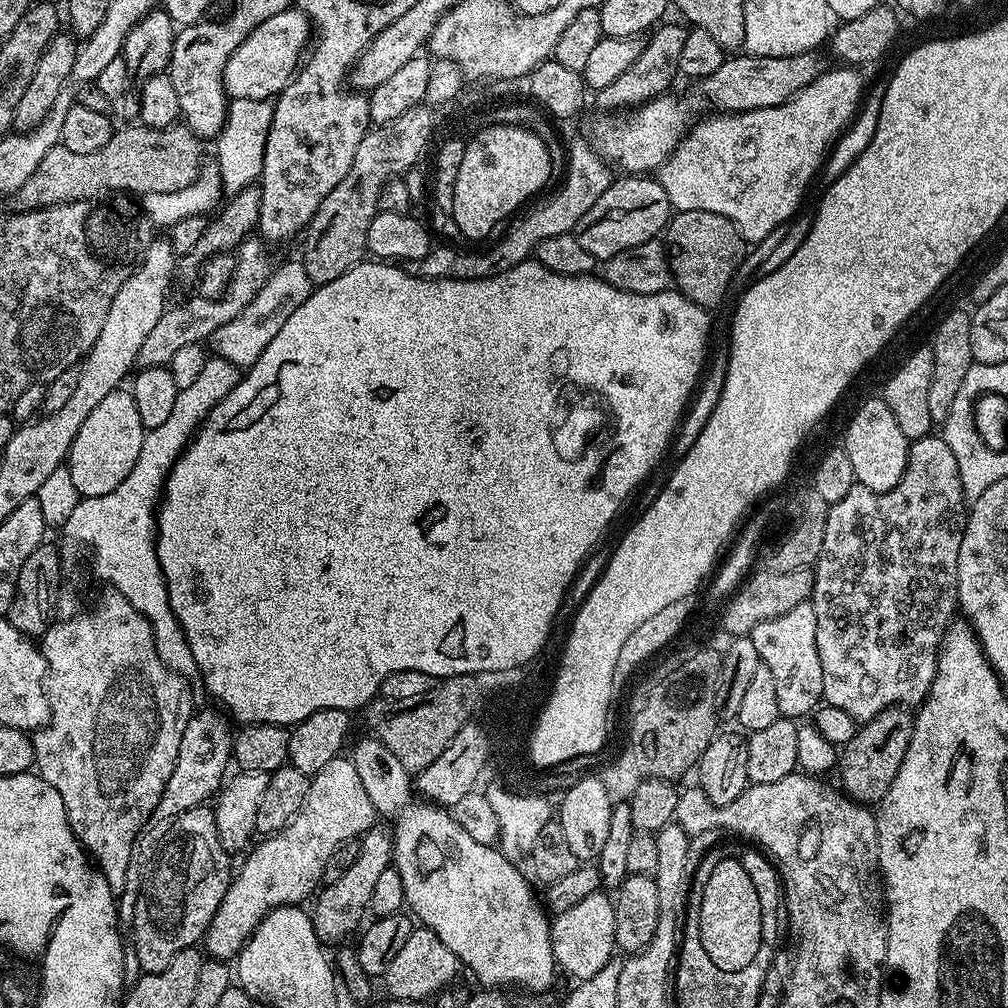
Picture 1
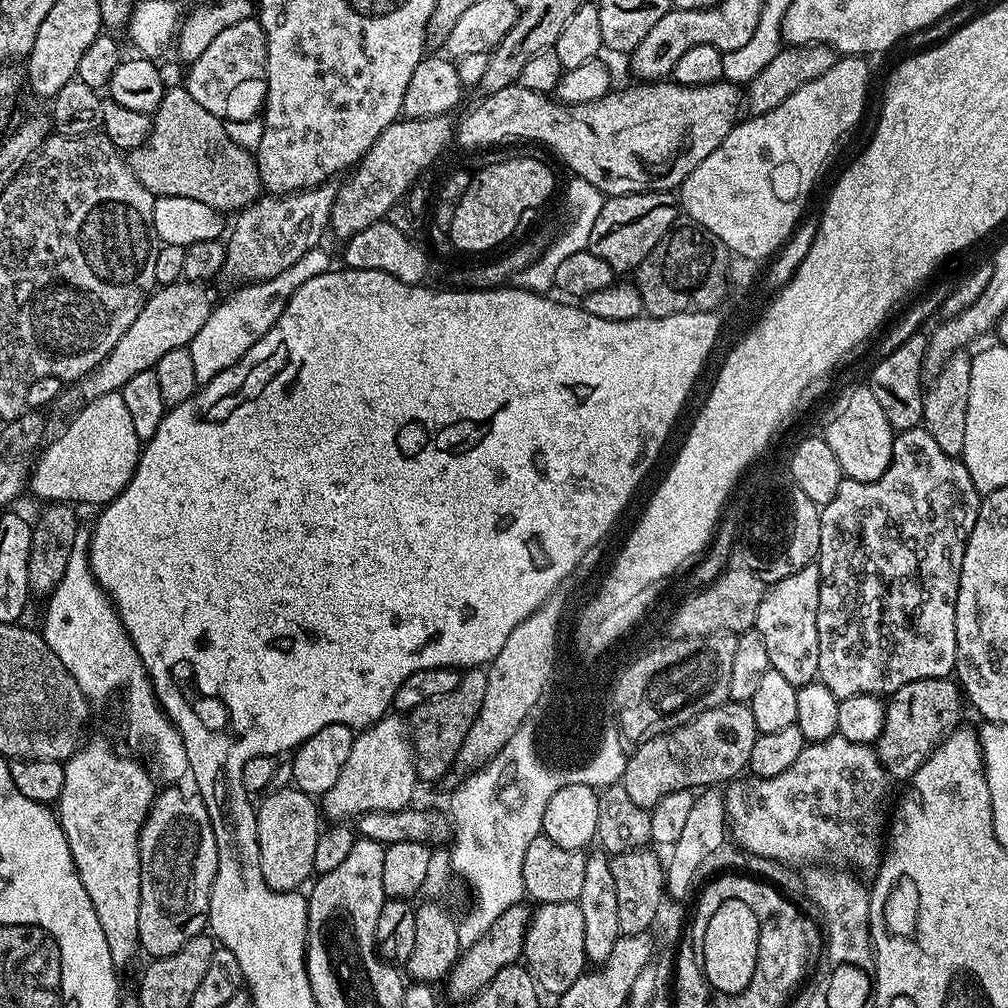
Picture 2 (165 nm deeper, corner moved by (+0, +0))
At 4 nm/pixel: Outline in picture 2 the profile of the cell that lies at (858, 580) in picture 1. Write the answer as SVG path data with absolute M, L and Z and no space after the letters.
M921 426L911 428L905 432L896 432L892 442L892 461L886 470L886 474L882 474L882 478L878 478L874 482L858 482L857 480L849 480L844 478L838 492L830 502L821 507L820 510L820 529L822 530L822 542L820 543L820 555L818 563L820 566L820 593L818 594L818 677L819 683L825 684L831 692L835 694L840 701L857 696L858 694L866 694L867 696L878 696L887 698L896 692L902 686L906 686L910 682L918 682L922 678L938 678L939 676L948 678L953 675L956 667L956 627L954 626L954 614L956 613L956 599L958 598L958 582L960 581L960 571L962 570L962 554L966 550L966 542L970 530L974 530L974 522L978 522L978 510L980 509L980 501L982 493L974 486L974 482L970 478L970 470L966 470L963 459L955 456L947 456L942 452L941 447L934 442L934 438L930 436L927 430Z

